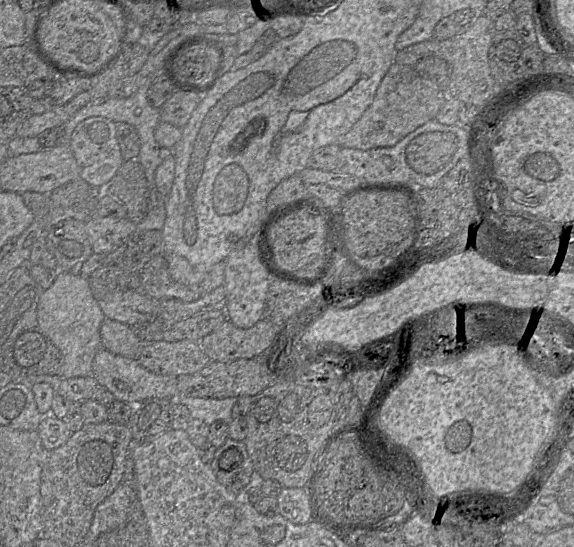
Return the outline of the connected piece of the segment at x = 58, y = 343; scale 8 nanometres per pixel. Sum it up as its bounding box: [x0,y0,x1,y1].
[37,270,105,378]

